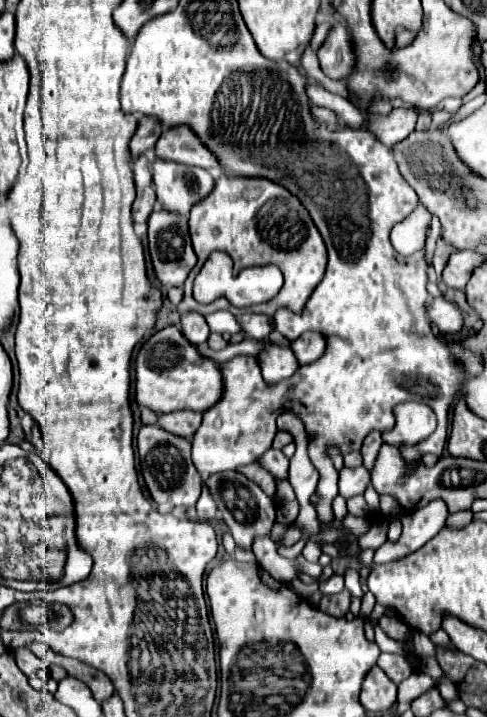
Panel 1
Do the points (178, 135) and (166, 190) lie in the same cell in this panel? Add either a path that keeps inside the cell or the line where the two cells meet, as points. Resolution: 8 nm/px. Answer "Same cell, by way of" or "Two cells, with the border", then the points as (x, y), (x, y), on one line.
Two cells, with the border (153, 157), (204, 168), (216, 179)

